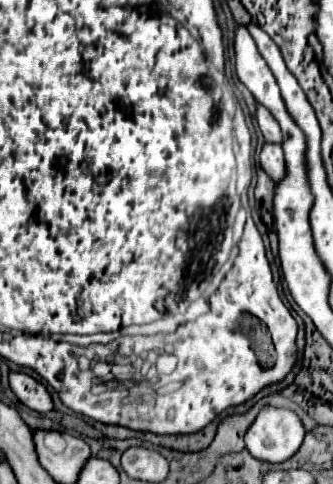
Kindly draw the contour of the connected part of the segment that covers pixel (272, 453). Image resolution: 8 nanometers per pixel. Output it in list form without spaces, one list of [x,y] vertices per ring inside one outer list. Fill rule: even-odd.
[[[263,406],[245,432],[245,446],[251,456],[279,464],[299,450],[303,436],[303,422],[293,410]]]

